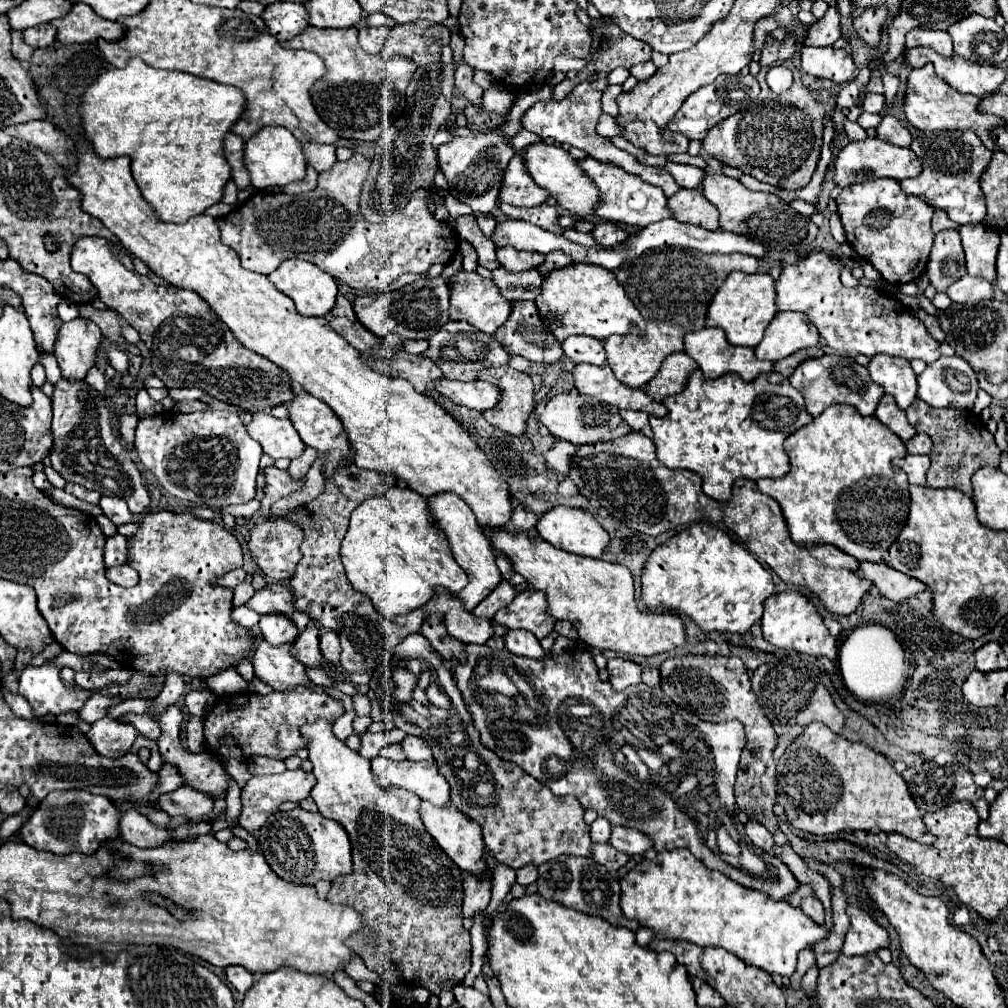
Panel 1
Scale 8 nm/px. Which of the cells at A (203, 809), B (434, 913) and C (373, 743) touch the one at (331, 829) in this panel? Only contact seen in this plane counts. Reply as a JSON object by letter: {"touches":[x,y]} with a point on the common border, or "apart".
{"A":"apart","B":{"touches":[349,843]},"C":"apart"}

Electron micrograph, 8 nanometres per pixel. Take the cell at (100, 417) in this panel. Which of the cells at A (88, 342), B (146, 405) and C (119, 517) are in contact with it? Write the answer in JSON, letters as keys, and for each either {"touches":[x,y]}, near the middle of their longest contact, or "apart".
{"A":{"touches":[72,379]},"B":"apart","C":{"touches":[123,499]}}

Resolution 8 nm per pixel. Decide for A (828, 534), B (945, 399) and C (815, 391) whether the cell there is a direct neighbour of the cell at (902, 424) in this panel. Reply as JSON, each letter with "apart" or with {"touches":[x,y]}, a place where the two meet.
{"A":{"touches":[889,428]},"B":"apart","C":{"touches":[877,403]}}

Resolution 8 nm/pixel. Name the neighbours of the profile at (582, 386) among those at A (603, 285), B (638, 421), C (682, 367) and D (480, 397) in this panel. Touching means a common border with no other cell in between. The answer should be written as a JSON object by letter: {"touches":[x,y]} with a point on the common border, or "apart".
{"A":"apart","B":{"touches":[634,410]},"C":{"touches":[651,397]},"D":"apart"}

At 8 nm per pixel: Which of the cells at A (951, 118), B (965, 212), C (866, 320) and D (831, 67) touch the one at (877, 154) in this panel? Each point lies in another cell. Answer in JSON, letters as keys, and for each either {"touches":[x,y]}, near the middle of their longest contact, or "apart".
{"A":"apart","B":{"touches":[920,164]},"C":"apart","D":"apart"}

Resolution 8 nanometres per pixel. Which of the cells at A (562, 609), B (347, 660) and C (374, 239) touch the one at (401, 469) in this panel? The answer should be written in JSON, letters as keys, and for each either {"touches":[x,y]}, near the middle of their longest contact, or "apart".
{"A":{"touches":[494,526]},"B":{"touches":[367,469]},"C":{"touches":[236,252]}}

